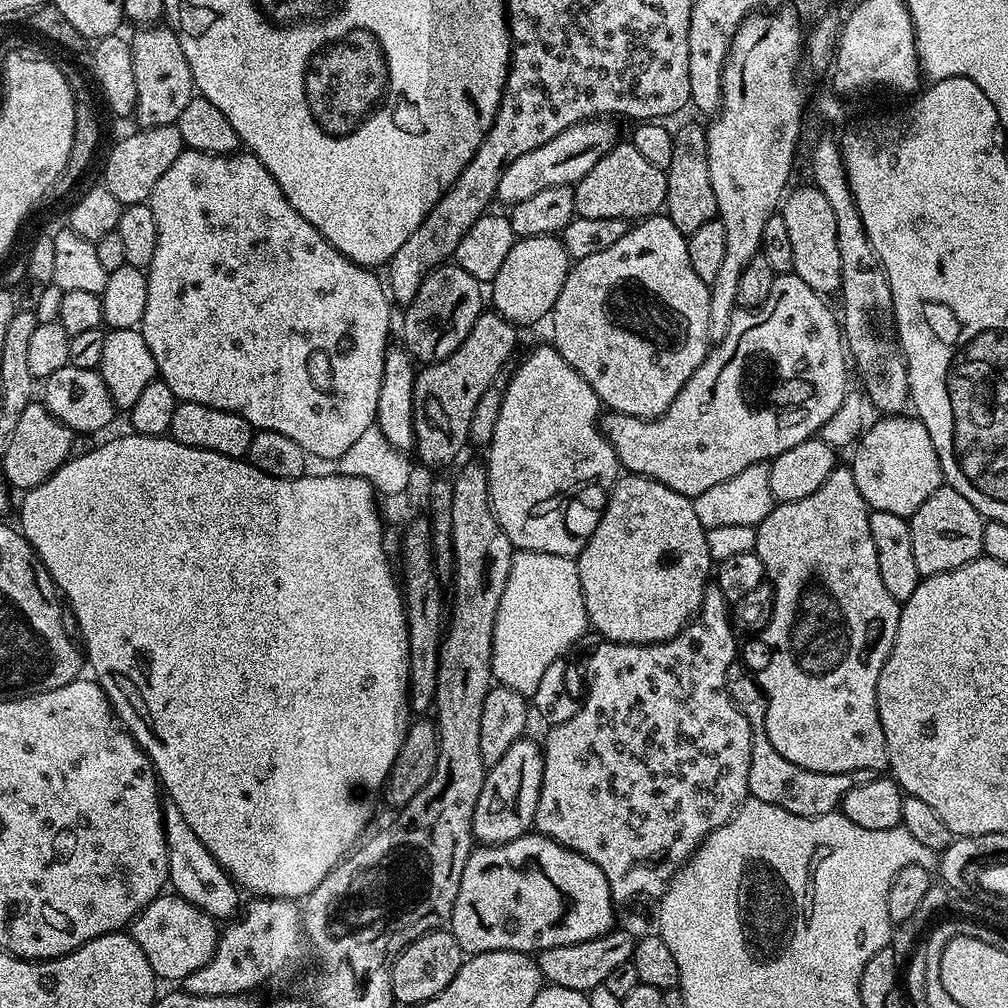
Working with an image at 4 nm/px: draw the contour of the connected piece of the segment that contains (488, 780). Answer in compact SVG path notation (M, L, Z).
M528 739L516 740L514 746L510 746L510 750L506 750L506 754L487 769L472 819L473 837L481 845L505 844L533 827L542 790L544 749L537 741L535 744Z

